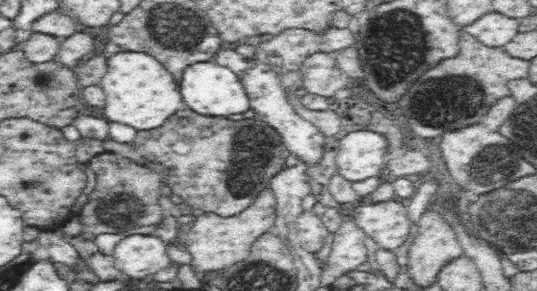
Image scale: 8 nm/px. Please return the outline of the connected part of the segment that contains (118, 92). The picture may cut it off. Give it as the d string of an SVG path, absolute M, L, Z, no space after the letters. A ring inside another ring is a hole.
M142 53L108 55L106 76L100 80L99 86L106 96L102 115L113 127L122 123L137 132L150 132L161 128L176 112L188 108L171 73L156 58Z

